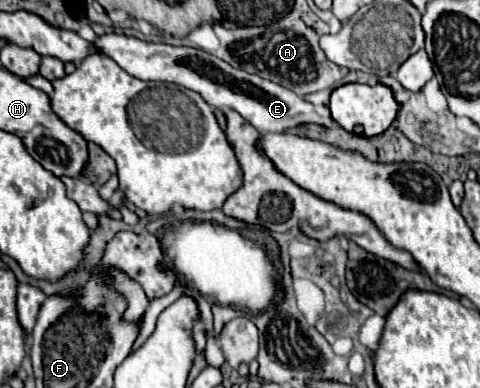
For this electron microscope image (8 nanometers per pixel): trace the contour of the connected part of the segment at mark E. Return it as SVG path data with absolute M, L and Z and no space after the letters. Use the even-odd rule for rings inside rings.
M117 33L97 37L95 47L99 47L103 55L111 57L121 69L125 69L133 77L139 77L141 81L175 83L179 87L199 93L205 99L205 103L209 103L211 107L237 111L259 133L267 133L267 131L283 133L283 131L289 131L289 129L305 125L305 123L315 123L315 125L321 125L327 129L337 125L331 117L321 117L309 101L301 99L293 91L289 91L273 81L261 79L259 75L249 75L243 69L235 69L229 63L225 63L225 61L217 59L215 55L201 51L201 49L173 47L173 45L165 45L165 43L147 43L147 41L127 37L127 35L117 35Z

